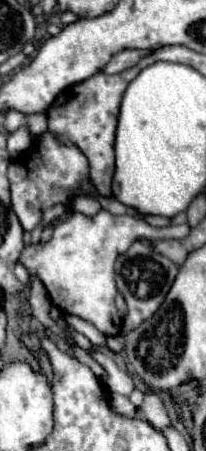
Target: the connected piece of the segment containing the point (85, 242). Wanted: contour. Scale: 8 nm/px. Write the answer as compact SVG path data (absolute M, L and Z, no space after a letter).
M107 210L95 216L81 212L69 212L69 216L57 220L49 242L29 244L23 248L19 262L29 270L33 278L39 278L51 296L51 302L65 314L75 314L91 322L101 334L115 336L121 332L121 316L115 308L115 274L113 266L119 254L123 254L135 240L163 240L163 238L185 238L189 224L153 228L145 220L135 216L113 216Z

